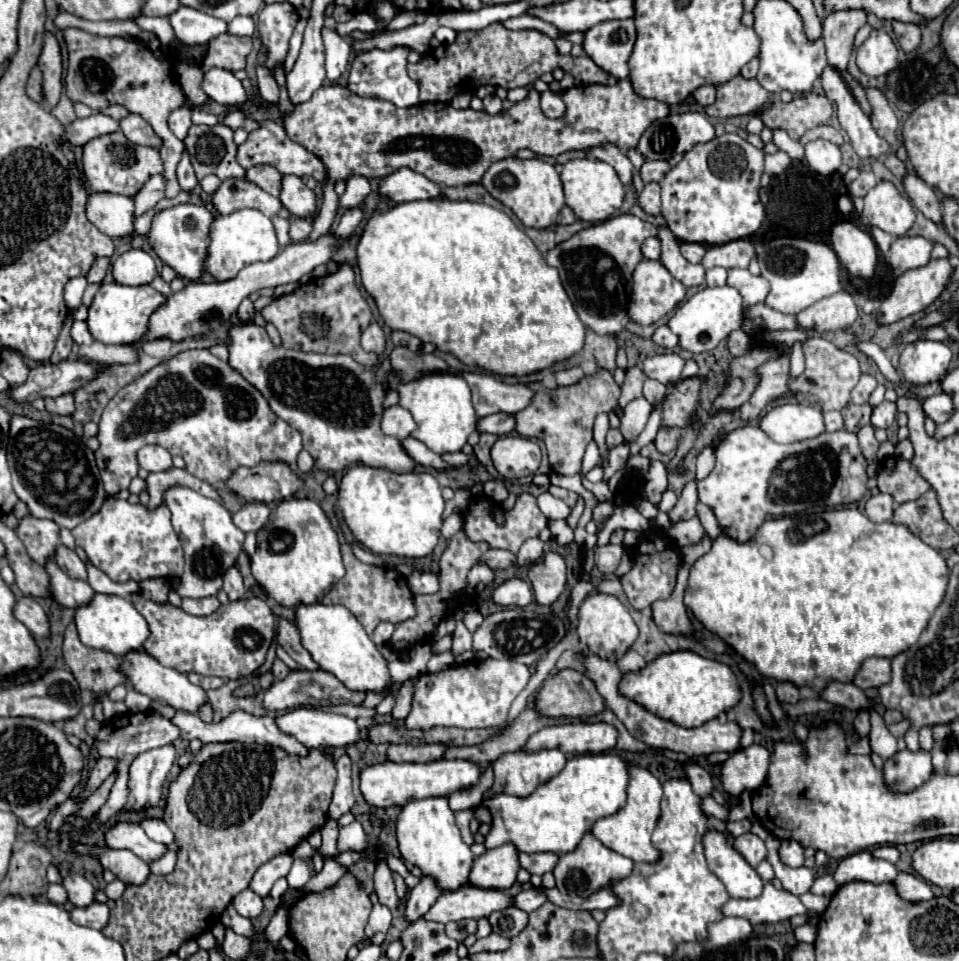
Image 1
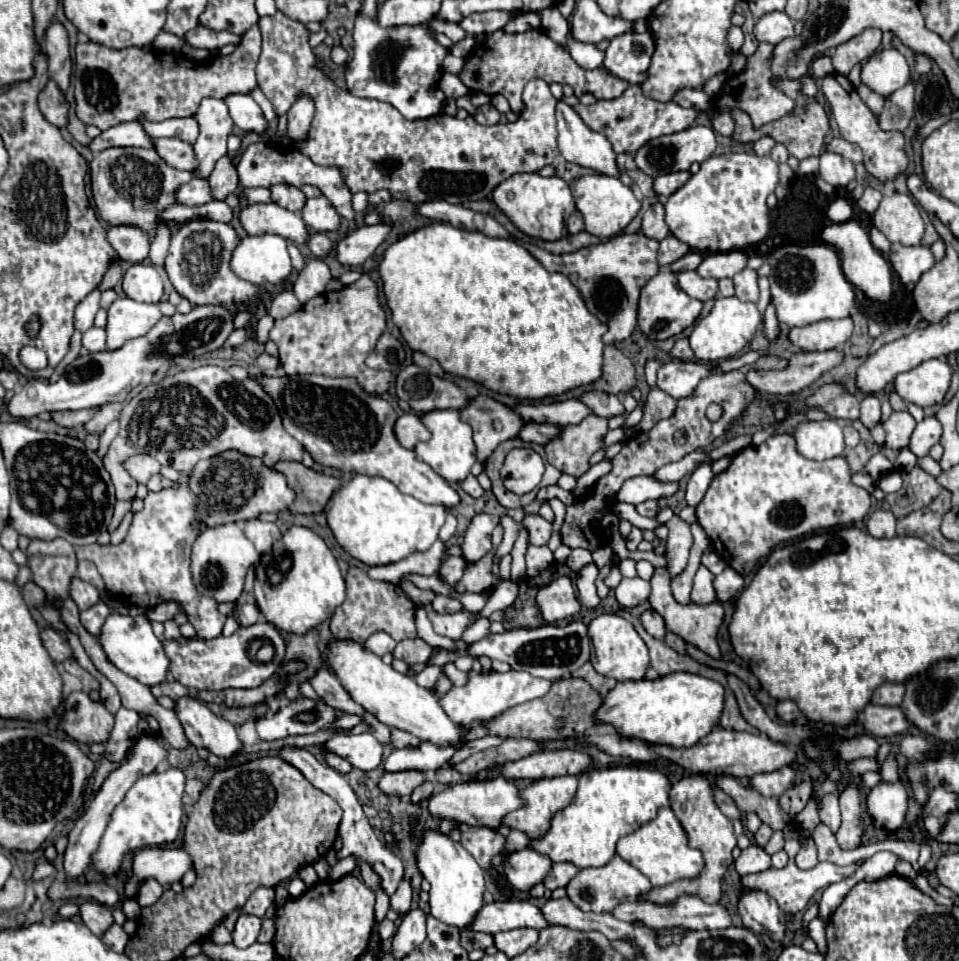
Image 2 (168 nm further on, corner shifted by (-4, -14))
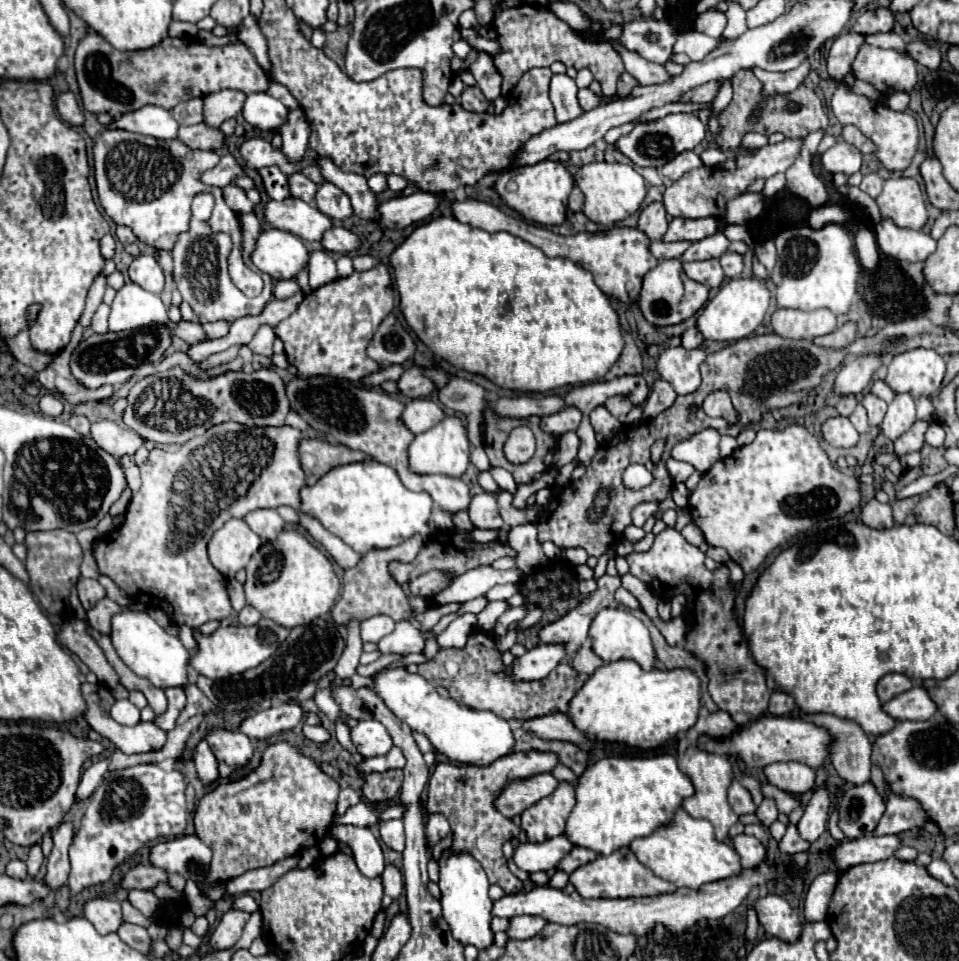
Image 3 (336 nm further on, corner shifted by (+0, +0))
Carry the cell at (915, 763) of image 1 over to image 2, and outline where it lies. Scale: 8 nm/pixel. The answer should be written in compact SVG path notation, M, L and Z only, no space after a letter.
M898 780L894 784L880 782L868 792L866 800L868 800L868 814L874 826L894 832L906 820L910 804L910 788L904 780Z

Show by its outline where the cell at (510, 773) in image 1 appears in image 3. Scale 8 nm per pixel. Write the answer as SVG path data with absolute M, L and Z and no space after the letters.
M560 782L552 796L536 802L522 814L522 830L530 842L544 842L552 836L564 834L566 820L576 804L574 786Z

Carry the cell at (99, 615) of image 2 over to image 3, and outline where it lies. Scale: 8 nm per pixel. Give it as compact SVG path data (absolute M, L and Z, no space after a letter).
M102 598L92 610L88 610L88 624L90 624L96 632L108 636L110 630L112 630L110 620L112 620L112 616L114 616L116 612L122 612L122 608L120 608L116 602L112 602L110 598Z

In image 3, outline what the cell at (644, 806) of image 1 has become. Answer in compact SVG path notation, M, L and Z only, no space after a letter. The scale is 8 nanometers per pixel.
M684 808L676 812L674 822L670 826L660 828L646 838L636 838L630 844L630 850L656 876L660 876L662 880L674 882L678 888L680 886L700 888L708 882L718 882L718 880L726 880L732 876L740 876L742 872L738 852L732 846L716 840L714 828L708 820L692 818Z

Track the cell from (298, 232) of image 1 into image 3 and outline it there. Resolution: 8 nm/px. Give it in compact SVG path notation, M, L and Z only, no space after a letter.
M334 226L332 230L328 230L328 232L324 234L322 246L324 246L328 252L350 254L350 252L354 252L354 250L358 250L358 248L362 246L362 240L360 240L354 232L346 230L346 228L342 228L342 226Z

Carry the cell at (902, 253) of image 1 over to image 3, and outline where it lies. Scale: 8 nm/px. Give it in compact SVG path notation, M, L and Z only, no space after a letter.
M882 218L874 226L874 234L880 250L898 260L924 262L936 250L936 240L932 240L930 234L912 228L900 228L888 218Z

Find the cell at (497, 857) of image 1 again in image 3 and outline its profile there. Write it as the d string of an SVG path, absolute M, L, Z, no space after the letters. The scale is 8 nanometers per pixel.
M562 834L556 838L550 838L542 844L520 844L514 850L514 862L518 868L526 872L546 872L556 868L556 864L574 848L574 844Z

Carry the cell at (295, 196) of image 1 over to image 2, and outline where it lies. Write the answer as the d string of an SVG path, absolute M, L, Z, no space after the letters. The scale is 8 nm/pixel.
M324 196L308 198L302 210L302 218L306 226L316 232L330 232L336 230L340 224L340 216Z

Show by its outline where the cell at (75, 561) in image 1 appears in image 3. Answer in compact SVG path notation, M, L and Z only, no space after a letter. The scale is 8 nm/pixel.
M80 578L78 580L78 596L82 606L88 610L92 608L98 600L102 600L106 596L106 590L98 584L98 580L90 580L90 578Z

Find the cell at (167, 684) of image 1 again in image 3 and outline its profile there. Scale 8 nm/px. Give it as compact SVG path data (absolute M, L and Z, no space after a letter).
M212 730L206 736L206 742L210 744L214 756L222 762L226 762L232 770L244 768L250 764L254 746L242 732L230 732L230 730Z

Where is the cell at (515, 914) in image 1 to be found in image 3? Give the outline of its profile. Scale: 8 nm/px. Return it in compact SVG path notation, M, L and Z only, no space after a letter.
M516 916L510 920L508 936L512 940L526 940L526 938L536 936L546 924L548 920L544 920L542 916Z

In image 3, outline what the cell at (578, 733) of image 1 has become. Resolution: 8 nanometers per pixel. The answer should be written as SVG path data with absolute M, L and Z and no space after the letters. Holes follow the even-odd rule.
M514 752L510 756L498 758L488 768L478 766L466 766L466 764L452 764L452 762L440 762L436 770L430 776L428 782L428 800L426 800L426 812L434 814L440 812L448 818L452 828L452 850L456 852L468 852L472 854L488 874L490 884L498 884L506 894L522 892L524 884L508 870L508 860L502 854L504 842L516 838L520 834L520 828L506 816L502 816L494 808L494 800L500 796L500 792L514 780L532 778L544 772L552 772L558 764L558 756L550 752ZM466 776L466 782L460 782L460 778Z

